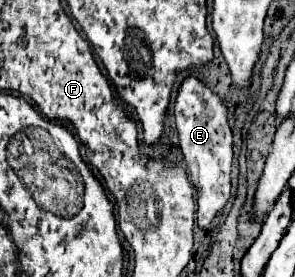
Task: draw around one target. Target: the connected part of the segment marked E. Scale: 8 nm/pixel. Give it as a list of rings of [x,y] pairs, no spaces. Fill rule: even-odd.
[[[186,77],[178,89],[174,119],[178,129],[178,147],[182,151],[188,177],[196,187],[196,225],[206,229],[230,199],[232,131],[228,127],[226,107],[222,99],[212,93],[212,89],[208,89],[196,77]]]

